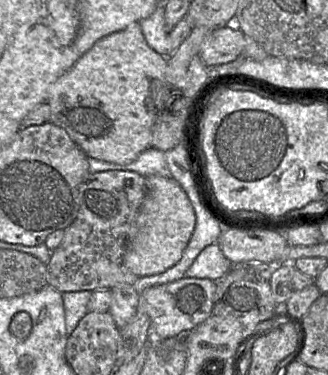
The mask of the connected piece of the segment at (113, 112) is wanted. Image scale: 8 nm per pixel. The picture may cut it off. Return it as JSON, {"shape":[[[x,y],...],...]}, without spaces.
{"shape":[[[133,22],[124,30],[112,33],[98,40],[90,50],[82,55],[78,61],[52,85],[46,98],[46,103],[51,109],[49,122],[63,128],[87,157],[119,165],[129,164],[143,151],[152,147],[152,126],[165,97],[167,97],[168,93],[171,92],[172,87],[166,81],[166,68],[167,58],[161,56],[149,47],[143,36],[140,23]]]}

